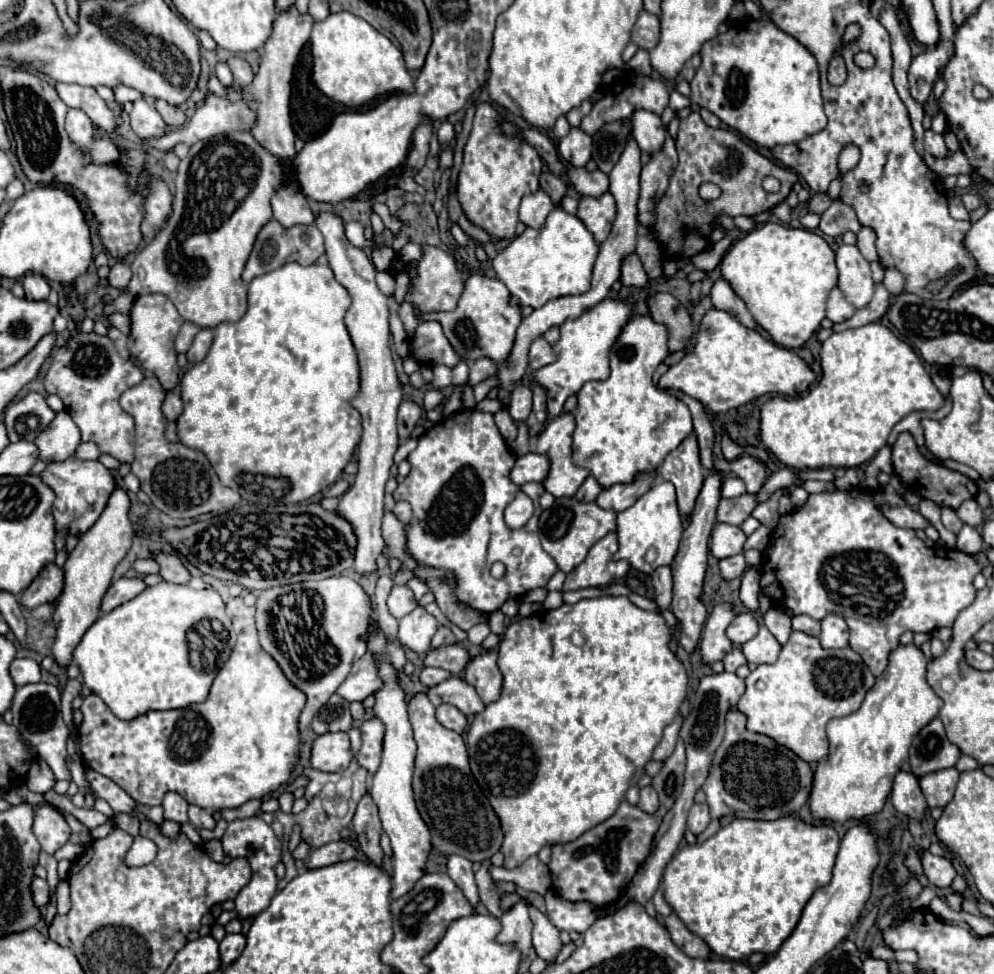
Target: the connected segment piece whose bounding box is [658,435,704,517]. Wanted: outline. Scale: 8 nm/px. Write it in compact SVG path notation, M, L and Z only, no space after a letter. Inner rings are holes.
M688 435L678 449L670 451L664 463L658 467L664 481L674 483L678 495L678 509L682 517L688 517L694 509L696 497L702 489L704 467L700 465L696 437Z

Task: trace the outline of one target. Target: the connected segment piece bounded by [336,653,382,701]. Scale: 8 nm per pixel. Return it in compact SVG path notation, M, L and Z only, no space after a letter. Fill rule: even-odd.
M366 653L352 665L352 673L348 679L338 687L338 695L342 695L346 701L364 701L368 695L372 695L376 689L380 689L382 681L376 673L374 657L372 653Z

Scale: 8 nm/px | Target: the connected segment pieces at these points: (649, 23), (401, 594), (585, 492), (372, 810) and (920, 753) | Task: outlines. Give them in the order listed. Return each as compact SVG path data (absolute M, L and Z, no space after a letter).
M640 11L638 21L632 29L632 41L642 47L642 49L652 49L660 39L660 23L658 17L648 13L648 11Z
M394 585L392 593L388 597L388 611L392 617L402 619L404 615L408 615L410 611L414 611L418 605L414 601L412 591L406 585Z
M590 475L590 477L582 483L582 487L576 491L576 499L590 503L590 501L594 501L594 499L598 497L600 491L602 491L602 487L600 487L600 485L596 483L596 479Z
M364 795L362 801L358 803L356 815L352 819L352 831L356 833L356 841L362 849L362 853L368 857L370 863L376 867L382 867L384 853L380 849L380 819L378 819L378 809L372 801L370 795Z
M934 717L916 737L910 747L910 769L916 777L954 767L960 749L946 739L944 725Z

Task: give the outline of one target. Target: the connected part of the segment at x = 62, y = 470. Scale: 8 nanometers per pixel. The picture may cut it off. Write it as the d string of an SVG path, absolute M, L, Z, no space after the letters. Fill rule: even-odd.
M70 457L60 463L48 463L40 473L40 479L56 493L52 515L56 521L56 531L68 531L68 535L82 535L88 531L104 511L108 495L114 489L114 475L100 461L84 461Z

